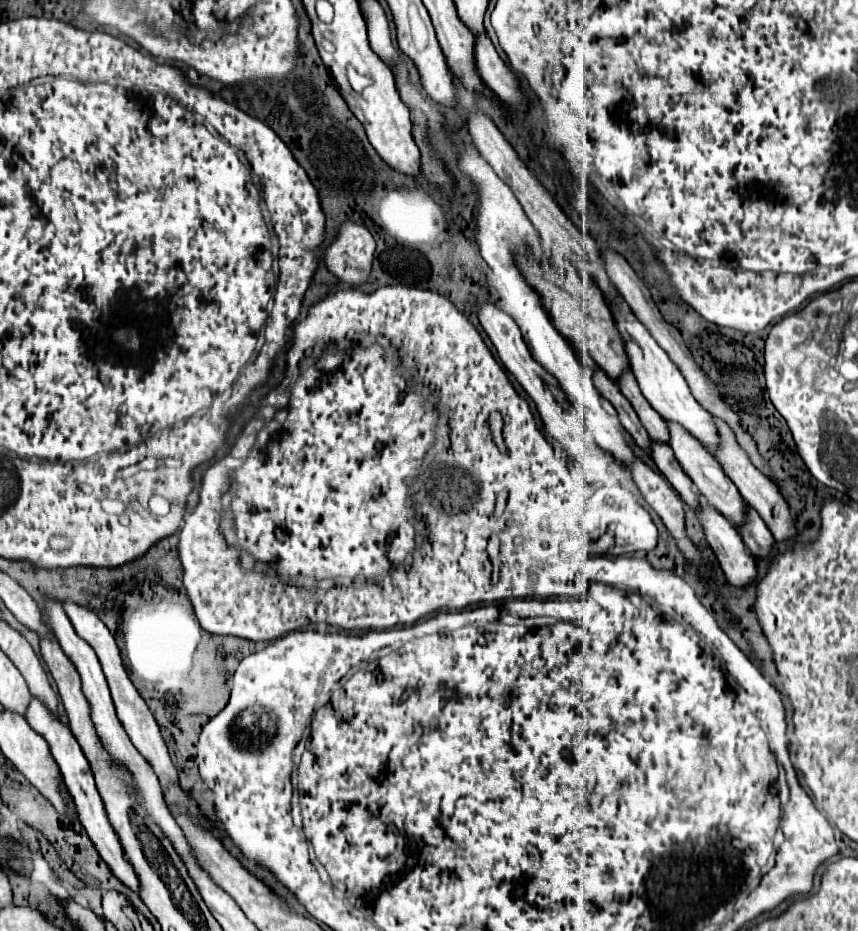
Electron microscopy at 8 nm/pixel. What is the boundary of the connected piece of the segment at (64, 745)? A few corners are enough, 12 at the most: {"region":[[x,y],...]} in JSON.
{"region":[[38,697],[28,725],[48,741],[78,821],[112,875],[140,893],[76,737]]}

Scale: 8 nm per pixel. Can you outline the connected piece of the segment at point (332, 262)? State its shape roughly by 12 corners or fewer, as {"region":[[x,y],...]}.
{"region":[[344,221],[324,249],[340,281],[368,279],[374,239],[364,225]]}

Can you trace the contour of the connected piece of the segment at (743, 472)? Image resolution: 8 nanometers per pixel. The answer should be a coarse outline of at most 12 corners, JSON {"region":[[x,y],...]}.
{"region":[[712,415],[714,457],[774,539],[796,535],[776,485],[756,469],[734,429]]}

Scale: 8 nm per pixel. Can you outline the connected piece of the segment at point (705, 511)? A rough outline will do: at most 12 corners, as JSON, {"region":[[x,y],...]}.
{"region":[[698,495],[694,513],[730,585],[756,577],[734,525]]}

